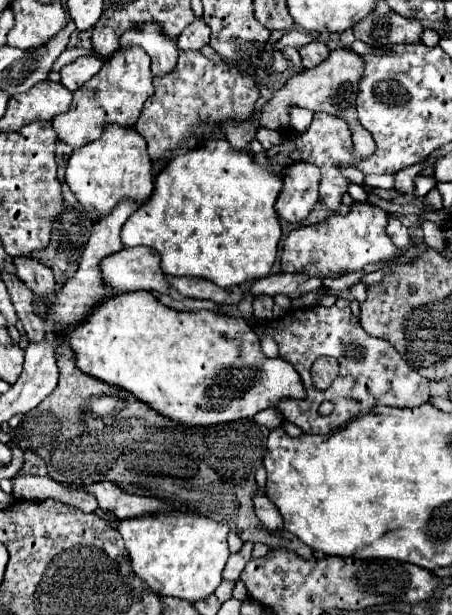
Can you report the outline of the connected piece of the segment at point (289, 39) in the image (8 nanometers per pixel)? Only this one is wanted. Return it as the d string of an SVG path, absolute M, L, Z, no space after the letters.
M289 30L289 32L285 32L283 36L281 36L281 40L277 42L277 48L279 50L285 50L287 46L293 46L293 48L301 48L301 46L305 46L305 44L309 44L311 42L311 34L307 34L307 32L299 32L299 30Z

